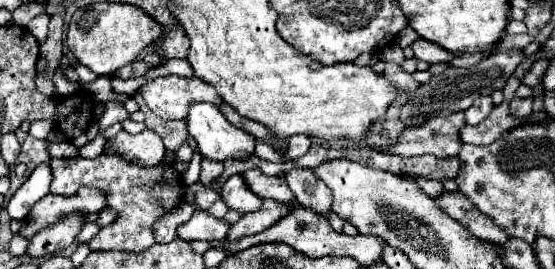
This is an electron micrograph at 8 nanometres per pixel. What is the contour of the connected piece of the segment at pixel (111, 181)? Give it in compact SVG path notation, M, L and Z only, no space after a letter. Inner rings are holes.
M102 152L98 158L52 158L50 162L54 180L50 186L52 194L72 196L82 186L96 188L104 194L106 206L116 212L116 220L104 228L88 242L90 250L126 250L126 252L144 252L156 240L152 236L152 224L168 214L172 208L182 202L182 180L180 174L168 164L160 162L156 166L142 166L138 162L128 162L118 154Z

